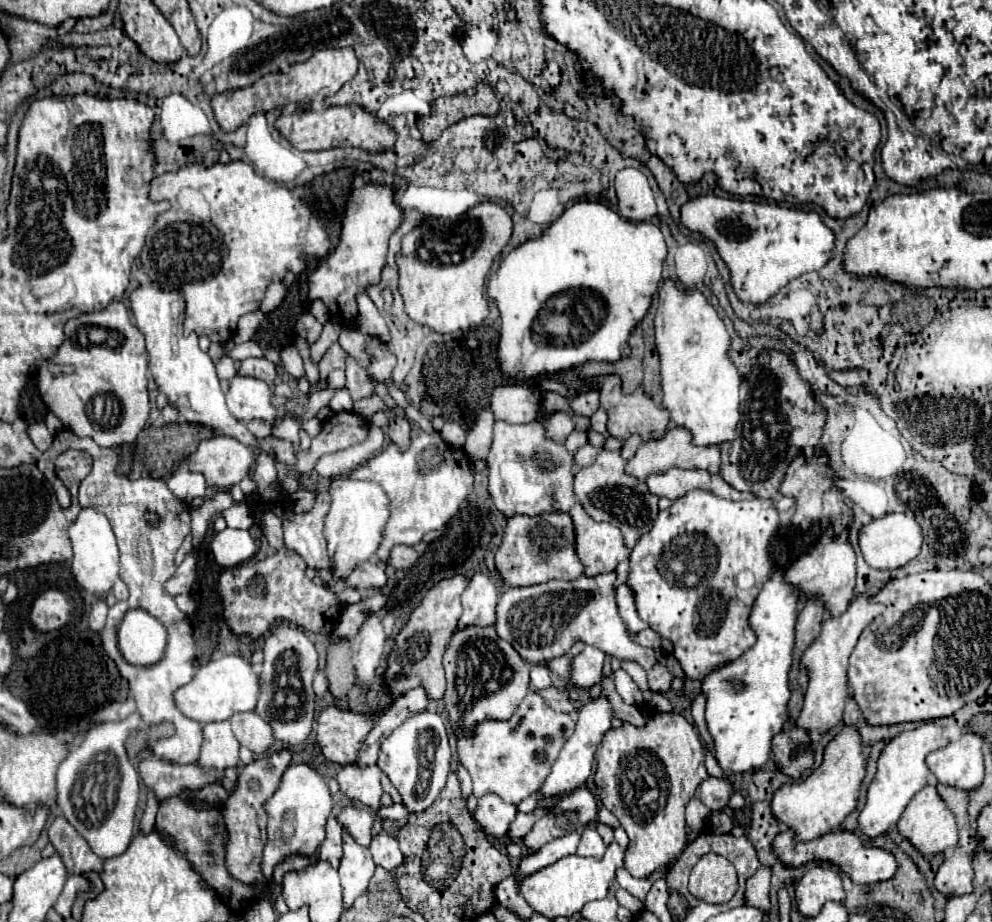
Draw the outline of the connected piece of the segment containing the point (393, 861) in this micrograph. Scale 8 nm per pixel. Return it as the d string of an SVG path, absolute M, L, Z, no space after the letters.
M378 834L374 836L372 844L370 844L370 852L374 856L374 862L386 870L394 870L398 868L398 864L402 864L404 856L398 848L398 840L394 836L388 836L388 834Z

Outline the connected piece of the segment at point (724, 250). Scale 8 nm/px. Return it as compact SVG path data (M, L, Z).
M698 196L680 208L680 222L714 242L720 258L730 270L730 284L746 304L772 298L790 280L804 272L820 270L832 256L834 232L816 212L802 212L778 204L760 204L736 198Z

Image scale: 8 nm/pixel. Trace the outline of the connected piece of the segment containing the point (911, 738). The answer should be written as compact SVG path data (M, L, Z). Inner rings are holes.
M928 720L910 732L898 734L884 746L884 750L880 752L880 758L878 758L876 774L866 792L866 804L858 814L858 828L870 840L884 834L890 826L894 826L900 820L900 814L904 812L910 798L926 786L928 774L930 774L926 768L926 762L924 762L926 754L930 754L932 750L944 748L946 744L948 742L942 738L942 728L938 724L934 724L932 720Z

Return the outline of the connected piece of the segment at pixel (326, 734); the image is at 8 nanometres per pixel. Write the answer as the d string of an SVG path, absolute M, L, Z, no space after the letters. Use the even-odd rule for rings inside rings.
M336 706L318 716L318 744L324 756L336 764L354 764L362 740L376 724L380 714L342 712Z

